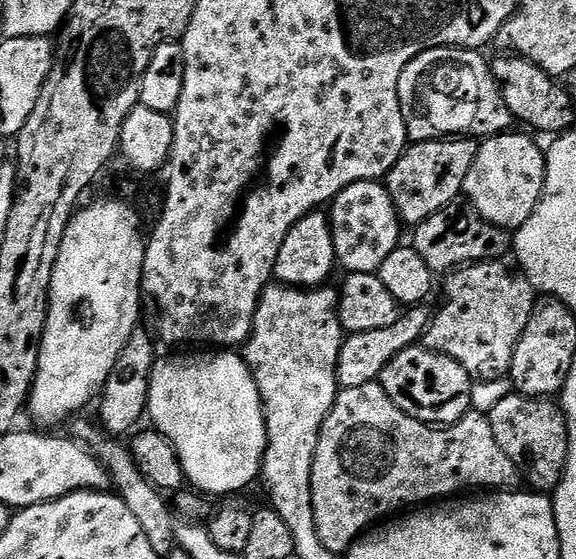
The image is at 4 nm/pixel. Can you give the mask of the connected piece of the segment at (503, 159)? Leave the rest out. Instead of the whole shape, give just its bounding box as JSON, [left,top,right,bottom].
[463,134,545,233]

